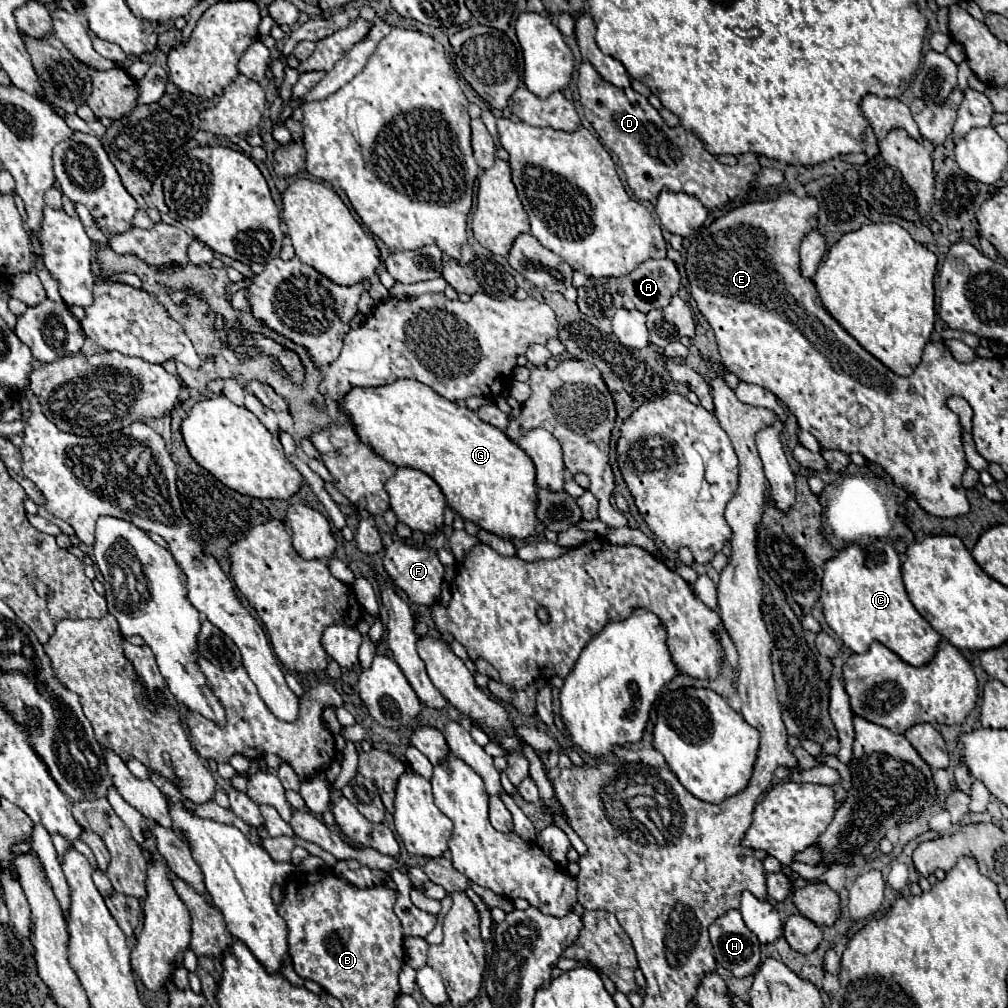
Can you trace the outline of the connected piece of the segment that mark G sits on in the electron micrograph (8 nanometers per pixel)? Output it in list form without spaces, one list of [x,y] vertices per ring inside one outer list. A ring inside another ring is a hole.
[[[410,378],[376,388],[352,388],[340,406],[366,446],[370,446],[380,458],[392,462],[394,466],[408,466],[426,472],[444,492],[448,506],[462,518],[472,520],[480,528],[502,538],[524,540],[534,534],[534,526],[538,522],[534,514],[538,502],[534,464],[530,464],[526,452],[522,452],[522,448],[518,448],[518,444],[514,444],[502,430],[478,420],[476,412],[442,398],[430,386]]]

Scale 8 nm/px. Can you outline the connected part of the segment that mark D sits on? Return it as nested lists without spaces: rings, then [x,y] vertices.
[[[582,62],[578,72],[578,90],[584,116],[598,132],[602,144],[618,156],[628,186],[638,200],[656,202],[662,190],[684,190],[688,196],[698,198],[706,208],[716,208],[748,192],[750,180],[760,172],[756,154],[738,155],[736,165],[724,166],[710,152],[706,152],[698,136],[686,134],[680,126],[666,126],[660,114],[638,92],[612,86],[588,62]]]

